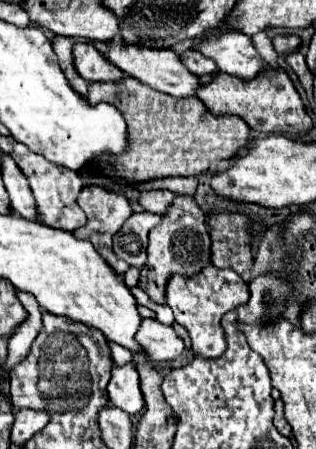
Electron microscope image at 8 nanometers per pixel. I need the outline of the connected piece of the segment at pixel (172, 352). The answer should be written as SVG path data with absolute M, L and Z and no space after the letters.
M149 319L143 325L139 325L135 333L135 341L139 341L141 349L145 351L145 357L155 363L171 361L179 357L185 349L185 343L177 337L173 327L161 325L155 319Z

